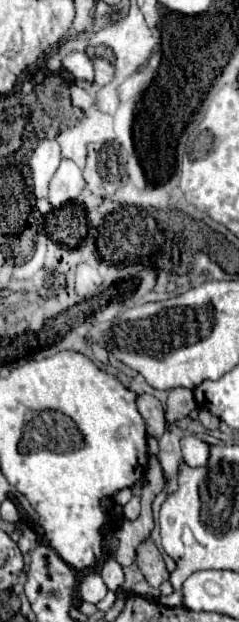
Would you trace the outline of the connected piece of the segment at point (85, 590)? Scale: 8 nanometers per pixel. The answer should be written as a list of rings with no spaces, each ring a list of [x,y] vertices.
[[[89,573],[81,579],[79,587],[77,587],[79,595],[83,601],[87,603],[99,603],[105,595],[107,595],[107,587],[103,583],[103,579],[97,573]]]

